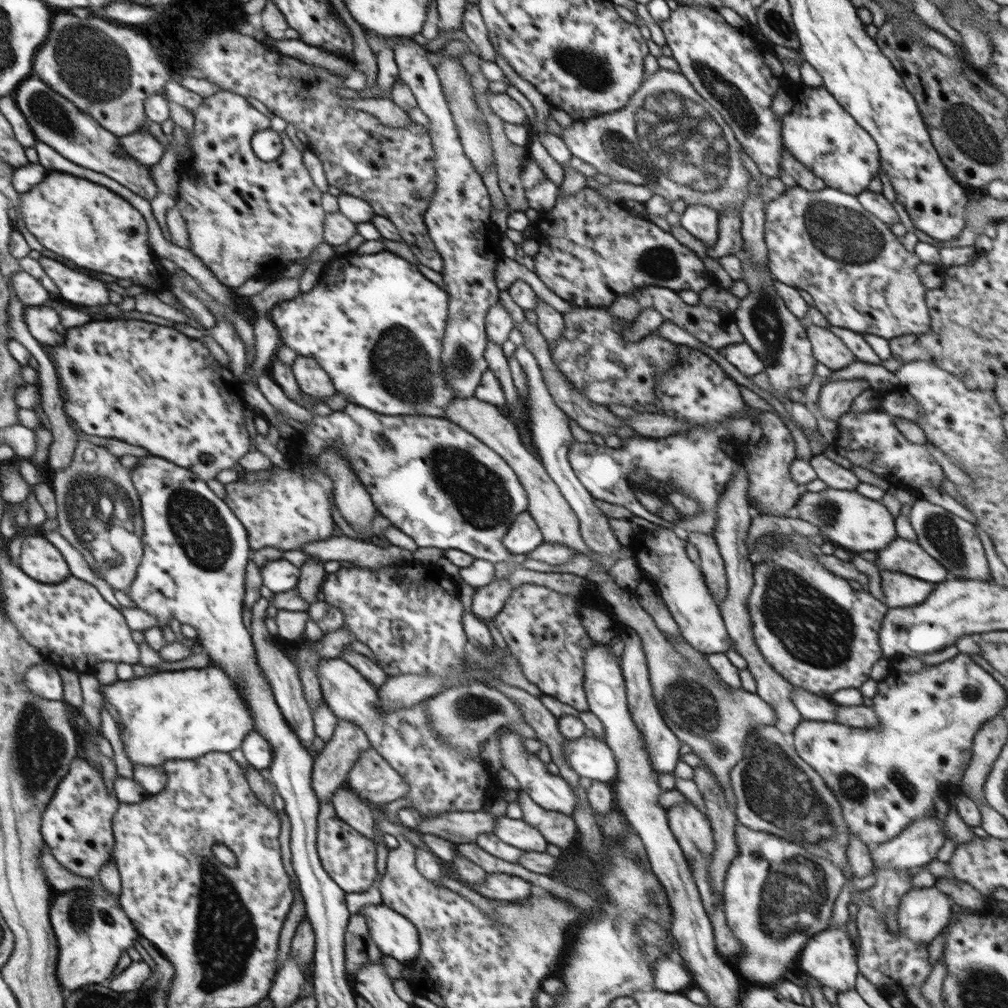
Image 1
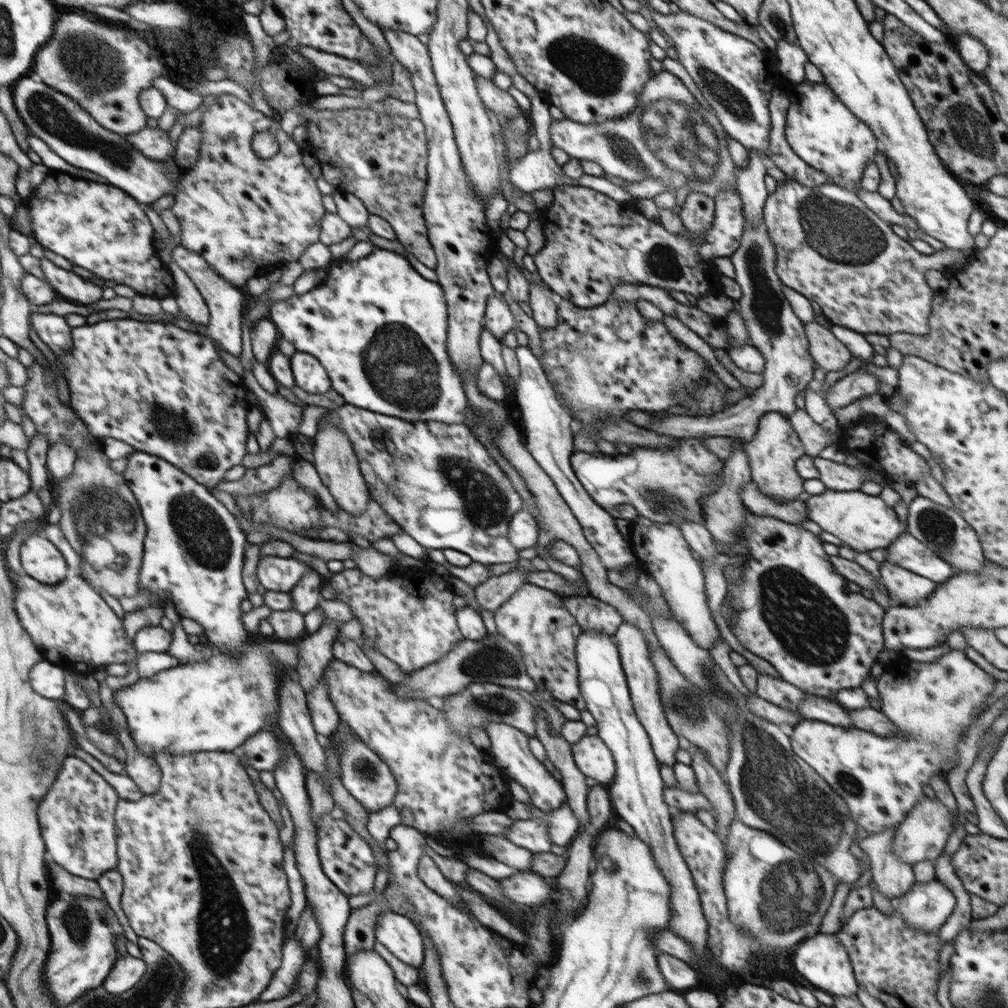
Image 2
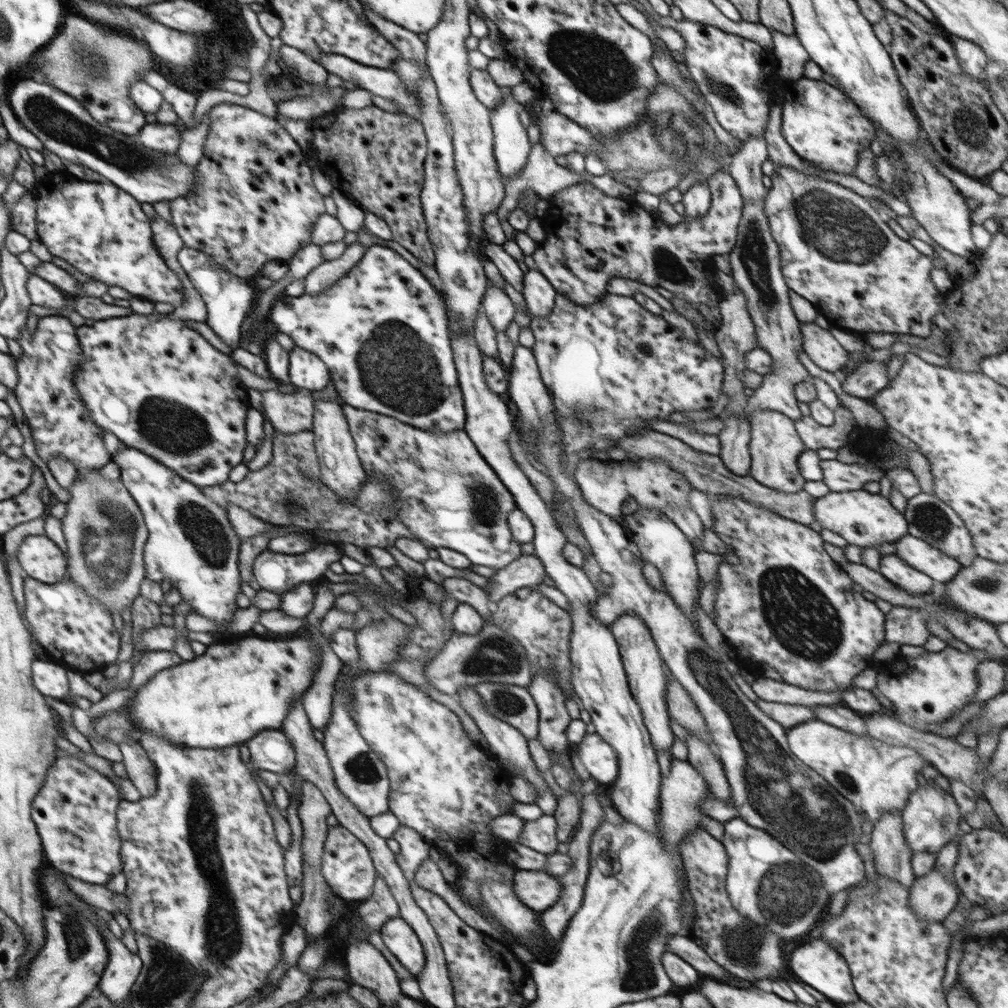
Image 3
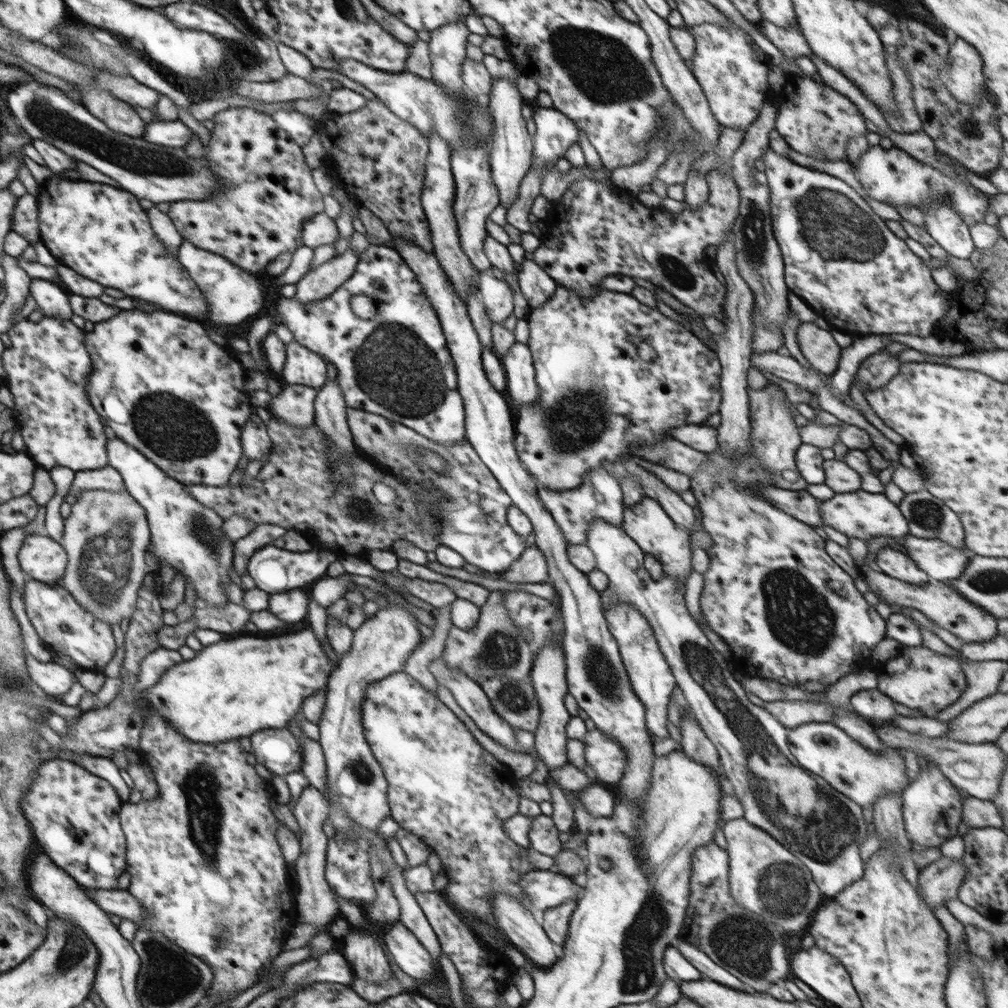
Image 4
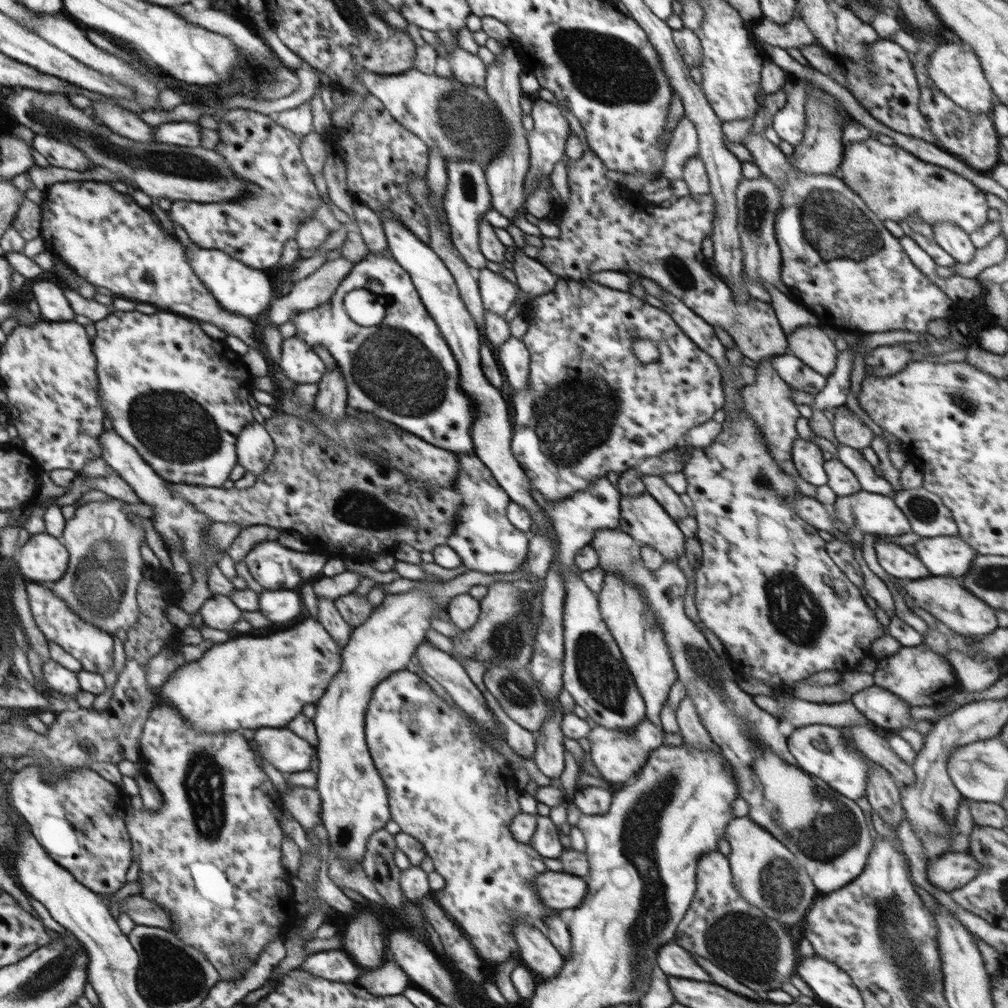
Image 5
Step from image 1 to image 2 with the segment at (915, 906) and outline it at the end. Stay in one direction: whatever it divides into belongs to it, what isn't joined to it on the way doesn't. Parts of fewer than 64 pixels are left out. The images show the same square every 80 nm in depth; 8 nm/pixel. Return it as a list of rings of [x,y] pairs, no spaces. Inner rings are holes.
[[[935,877],[929,883],[916,882],[898,900],[901,917],[918,932],[934,933],[952,914],[957,900],[954,893]]]

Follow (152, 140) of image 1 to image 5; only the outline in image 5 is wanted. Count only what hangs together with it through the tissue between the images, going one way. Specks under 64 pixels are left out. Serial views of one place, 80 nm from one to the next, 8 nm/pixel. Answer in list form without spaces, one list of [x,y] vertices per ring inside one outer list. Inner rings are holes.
[[[170,122],[154,127],[158,143],[180,147],[201,147],[200,126],[192,122]]]

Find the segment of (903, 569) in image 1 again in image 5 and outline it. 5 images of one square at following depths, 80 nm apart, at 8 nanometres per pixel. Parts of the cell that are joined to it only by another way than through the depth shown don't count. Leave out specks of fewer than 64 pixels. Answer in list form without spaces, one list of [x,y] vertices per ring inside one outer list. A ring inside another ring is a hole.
[[[959,535],[922,537],[913,546],[918,559],[922,560],[922,564],[932,577],[962,578],[972,567],[972,562],[977,555],[976,551]]]

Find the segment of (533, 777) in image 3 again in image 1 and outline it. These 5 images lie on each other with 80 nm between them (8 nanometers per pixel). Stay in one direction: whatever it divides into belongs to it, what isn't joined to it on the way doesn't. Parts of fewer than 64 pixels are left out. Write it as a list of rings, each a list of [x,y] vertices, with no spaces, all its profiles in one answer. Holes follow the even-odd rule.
[[[508,731],[500,737],[501,761],[503,767],[510,771],[519,782],[519,791],[527,792],[531,799],[546,810],[558,811],[570,817],[574,815],[579,798],[576,791],[560,775],[554,775],[546,768],[544,762],[534,755],[526,755],[522,744],[522,736],[514,731]]]

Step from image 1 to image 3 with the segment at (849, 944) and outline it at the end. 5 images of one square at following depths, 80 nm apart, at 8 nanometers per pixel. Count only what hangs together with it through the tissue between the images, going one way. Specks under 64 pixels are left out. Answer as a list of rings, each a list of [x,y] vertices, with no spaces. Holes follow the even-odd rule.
[[[820,938],[812,939],[808,943],[800,945],[792,952],[789,963],[793,973],[802,982],[805,982],[812,986],[812,988],[818,990],[818,992],[824,994],[830,1002],[848,1005],[855,1003],[859,999],[846,959],[825,940],[823,941]]]

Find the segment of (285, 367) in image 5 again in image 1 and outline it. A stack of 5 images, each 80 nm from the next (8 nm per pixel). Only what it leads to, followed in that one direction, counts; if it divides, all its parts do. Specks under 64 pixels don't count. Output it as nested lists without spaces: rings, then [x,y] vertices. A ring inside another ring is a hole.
[[[297,356],[291,369],[302,392],[318,398],[330,398],[337,392],[328,373],[313,358]]]

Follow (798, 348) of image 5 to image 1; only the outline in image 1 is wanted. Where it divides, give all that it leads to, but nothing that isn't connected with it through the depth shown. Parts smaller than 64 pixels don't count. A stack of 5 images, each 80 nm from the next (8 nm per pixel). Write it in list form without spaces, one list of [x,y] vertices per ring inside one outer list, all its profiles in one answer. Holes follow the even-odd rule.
[[[806,323],[807,337],[817,362],[826,365],[829,372],[840,370],[856,361],[854,354],[833,332],[827,328]]]

